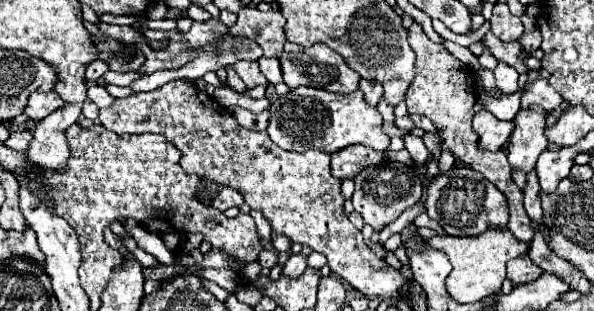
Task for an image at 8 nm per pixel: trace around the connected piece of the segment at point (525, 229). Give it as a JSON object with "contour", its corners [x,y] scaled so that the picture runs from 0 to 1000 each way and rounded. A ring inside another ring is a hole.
{"contour":[[[697,74],[687,93],[687,138],[694,164],[700,170],[700,248],[684,299],[684,338],[687,363],[700,370],[717,370],[731,389],[731,402],[741,415],[741,441],[747,447],[747,473],[764,492],[764,505],[805,556],[811,556],[825,588],[832,588],[855,640],[859,666],[859,711],[855,736],[882,781],[896,781],[899,768],[899,730],[892,698],[886,691],[882,672],[882,621],[879,608],[862,582],[862,543],[859,524],[852,518],[848,486],[808,486],[805,479],[805,441],[795,421],[795,370],[798,370],[798,325],[801,325],[801,260],[798,260],[798,228],[778,209],[754,158],[744,158],[744,145],[734,145],[714,113],[707,74]]]}

